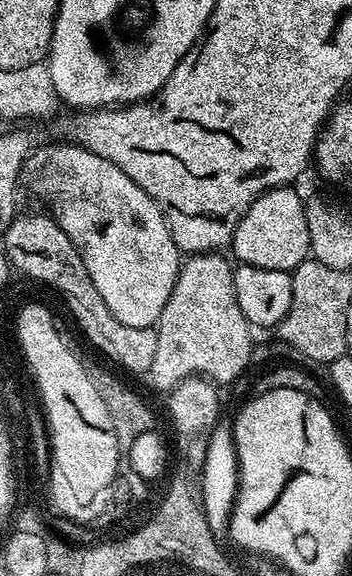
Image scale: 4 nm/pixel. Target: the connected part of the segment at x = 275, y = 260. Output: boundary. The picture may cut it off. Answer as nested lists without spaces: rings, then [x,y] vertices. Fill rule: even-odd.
[[[275,186],[273,190],[258,196],[254,204],[250,204],[234,232],[230,243],[230,251],[232,250],[233,254],[231,257],[237,263],[254,268],[289,272],[295,270],[310,254],[311,240],[305,207],[305,199],[300,199],[288,186]]]

